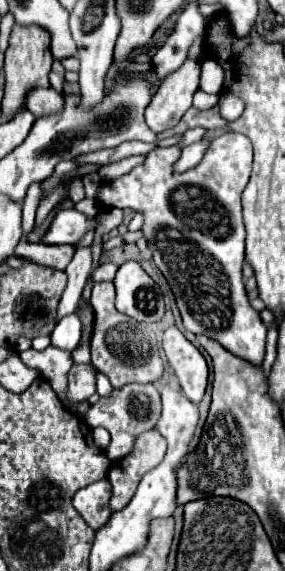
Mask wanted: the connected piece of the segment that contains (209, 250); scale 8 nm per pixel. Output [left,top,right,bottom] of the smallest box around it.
[96,133,266,365]

